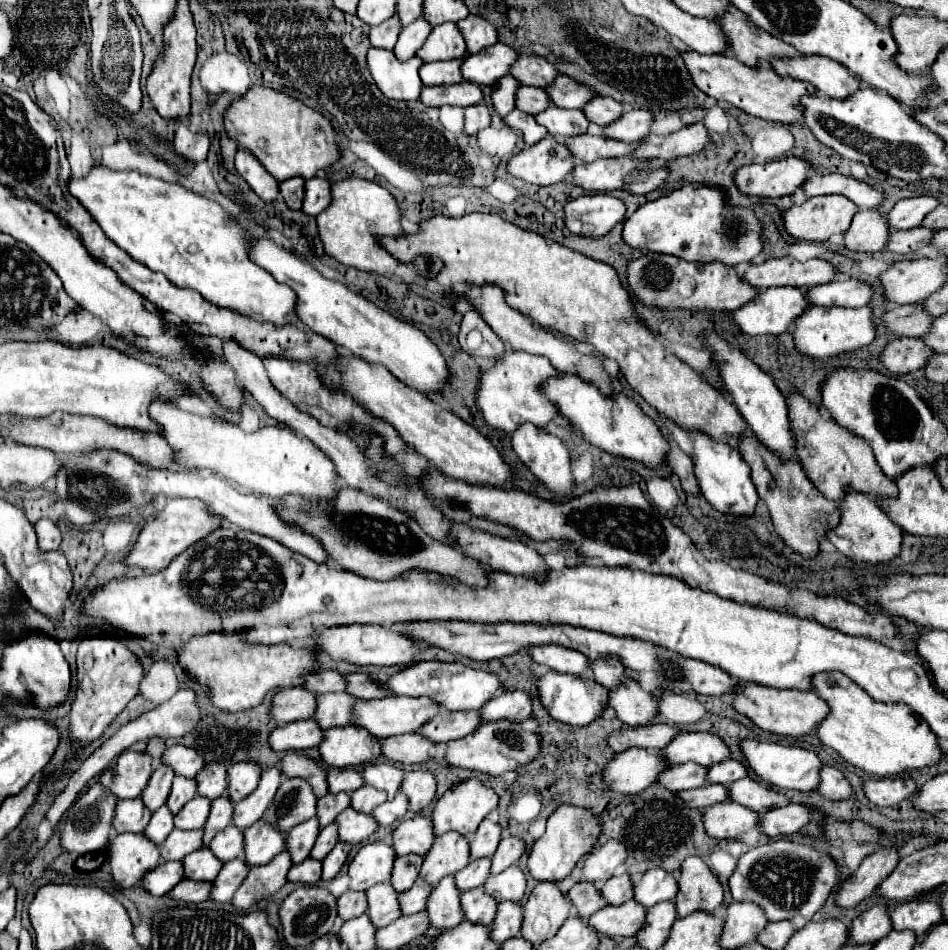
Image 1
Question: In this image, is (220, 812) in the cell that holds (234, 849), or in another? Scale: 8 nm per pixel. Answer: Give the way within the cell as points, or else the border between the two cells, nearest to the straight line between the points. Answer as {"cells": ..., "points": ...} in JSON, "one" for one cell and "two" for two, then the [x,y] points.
{"cells":"two","points":[[209,846],[211,844],[211,841],[215,838],[215,835],[218,835],[221,831],[223,831],[223,829],[226,829],[230,824],[232,824]]}

